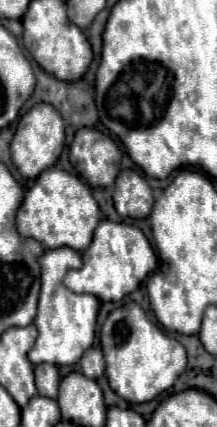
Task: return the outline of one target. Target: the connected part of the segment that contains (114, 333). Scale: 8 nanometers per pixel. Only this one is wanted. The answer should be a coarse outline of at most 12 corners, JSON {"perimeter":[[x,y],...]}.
{"perimeter":[[137,303],[99,339],[109,385],[129,403],[171,389],[185,347]]}

